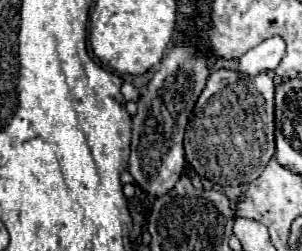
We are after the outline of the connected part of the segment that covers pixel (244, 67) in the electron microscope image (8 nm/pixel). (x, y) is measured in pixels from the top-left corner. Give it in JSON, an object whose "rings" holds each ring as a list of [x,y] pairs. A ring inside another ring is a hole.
{"rings":[[[268,38],[238,58],[238,72],[256,76],[256,74],[274,70],[282,60],[284,50],[286,50],[286,44],[282,38]]]}

